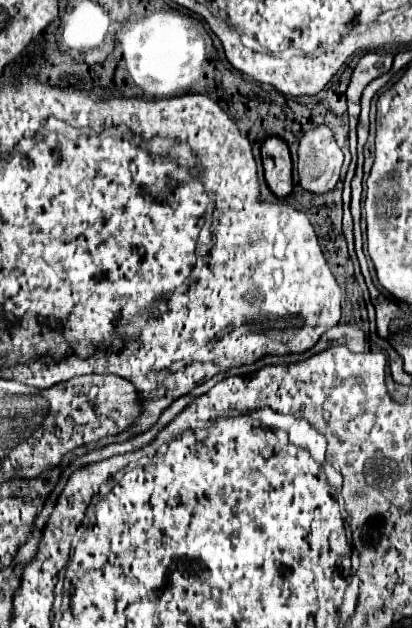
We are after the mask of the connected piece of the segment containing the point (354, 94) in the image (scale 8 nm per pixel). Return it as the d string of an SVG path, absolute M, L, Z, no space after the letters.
M364 54L360 62L356 64L352 72L352 80L346 90L348 98L348 116L350 116L350 130L356 130L358 126L358 114L360 114L360 96L362 90L378 76L386 74L392 66L392 54Z

